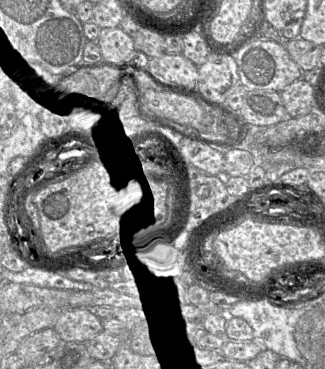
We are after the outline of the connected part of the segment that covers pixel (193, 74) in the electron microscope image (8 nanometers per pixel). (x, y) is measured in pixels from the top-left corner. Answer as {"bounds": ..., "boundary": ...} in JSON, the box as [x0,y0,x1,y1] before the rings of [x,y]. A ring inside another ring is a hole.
{"bounds":[147,53,198,87],"boundary":[[[164,53],[159,57],[150,58],[147,68],[165,82],[188,87],[197,86],[198,67],[182,53]]]}

